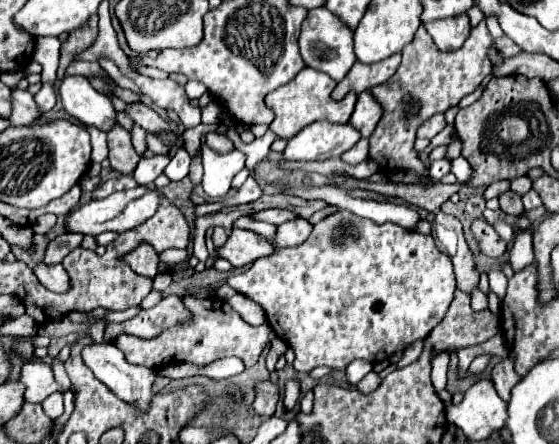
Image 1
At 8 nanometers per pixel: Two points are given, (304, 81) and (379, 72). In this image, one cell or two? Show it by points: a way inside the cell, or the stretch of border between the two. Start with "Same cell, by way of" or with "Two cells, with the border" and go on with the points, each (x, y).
Two cells, with the border (338, 83), (335, 86), (335, 89), (331, 92), (331, 98), (333, 98), (333, 100), (341, 101), (349, 92), (356, 92), (358, 95)

